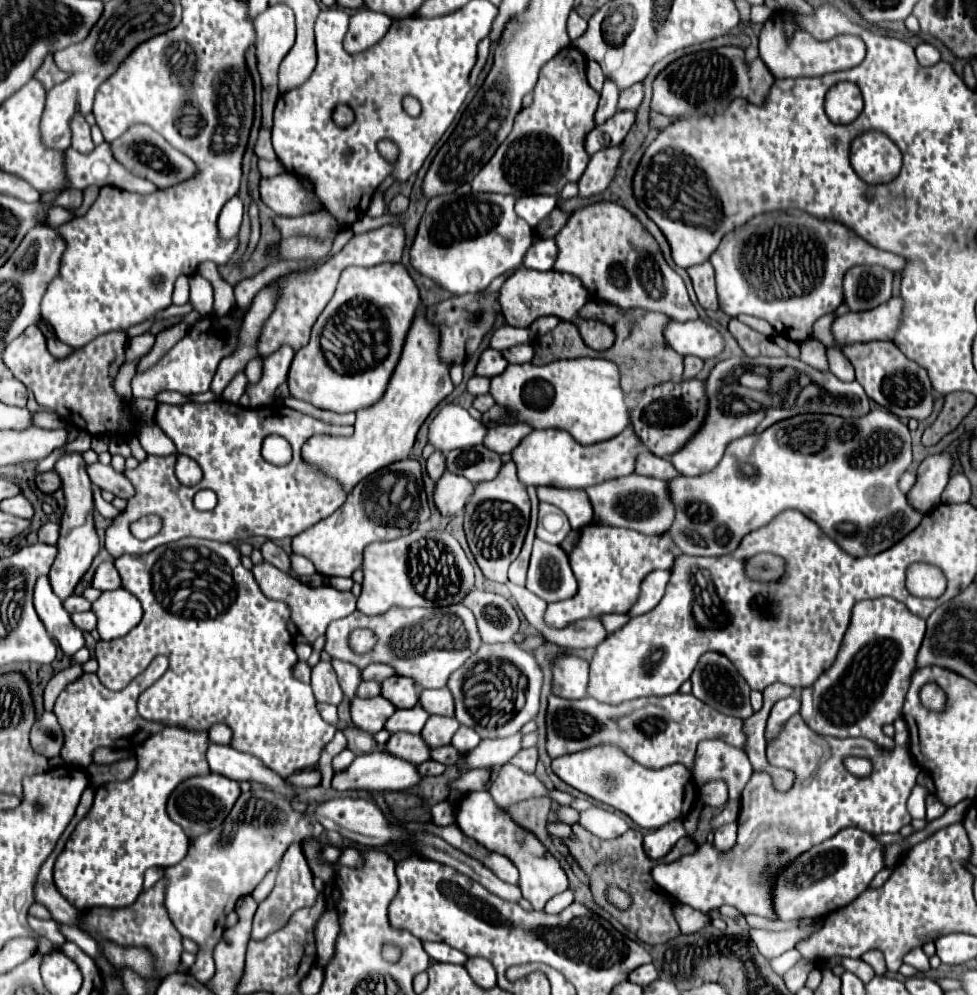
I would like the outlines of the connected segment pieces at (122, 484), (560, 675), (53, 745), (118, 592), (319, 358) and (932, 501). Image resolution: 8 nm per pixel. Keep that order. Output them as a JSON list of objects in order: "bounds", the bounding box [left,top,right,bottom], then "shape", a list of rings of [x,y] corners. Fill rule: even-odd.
[{"bounds":[87,465,133,499],"shape":[[[87,465],[87,473],[91,477],[91,481],[95,485],[99,485],[101,489],[111,491],[115,497],[121,499],[131,499],[133,497],[133,485],[129,479],[125,479],[125,473],[115,471],[111,465]]]},{"bounds":[553,655,589,699],"shape":[[[561,655],[553,667],[553,695],[563,699],[587,697],[589,663],[575,655]]]},{"bounds":[31,711,63,759],"shape":[[[45,711],[31,729],[31,747],[35,753],[45,755],[47,759],[57,757],[63,747],[63,731],[55,713]]]},{"bounds":[93,589,143,641],"shape":[[[115,589],[101,593],[93,603],[93,613],[97,615],[97,631],[101,639],[111,641],[127,635],[135,625],[139,625],[143,609],[127,589]]]},{"bounds":[287,263,419,413],"shape":[[[401,263],[347,267],[341,273],[333,299],[327,303],[329,311],[343,311],[339,313],[341,325],[337,329],[337,345],[345,345],[343,349],[337,349],[337,355],[331,361],[327,351],[321,347],[321,335],[327,323],[337,319],[317,319],[311,331],[311,341],[293,357],[287,379],[291,395],[295,399],[313,403],[319,409],[329,409],[335,413],[349,413],[375,405],[387,391],[389,379],[401,359],[407,333],[415,315],[419,313],[419,305],[419,289]],[[363,303],[375,307],[361,307]],[[341,319],[351,319],[351,325],[343,327]]]},{"bounds":[907,453,955,513],"shape":[[[935,453],[923,459],[917,471],[917,487],[907,495],[909,503],[923,513],[933,511],[941,503],[941,493],[949,483],[955,461],[951,453]]]}]

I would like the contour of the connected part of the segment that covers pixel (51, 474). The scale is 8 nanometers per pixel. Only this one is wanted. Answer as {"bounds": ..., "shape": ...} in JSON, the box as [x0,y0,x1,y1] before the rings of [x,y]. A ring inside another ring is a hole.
{"bounds":[37,471,61,493],"shape":[[[47,471],[47,473],[37,473],[37,487],[43,493],[55,493],[61,487],[61,477],[55,471]]]}

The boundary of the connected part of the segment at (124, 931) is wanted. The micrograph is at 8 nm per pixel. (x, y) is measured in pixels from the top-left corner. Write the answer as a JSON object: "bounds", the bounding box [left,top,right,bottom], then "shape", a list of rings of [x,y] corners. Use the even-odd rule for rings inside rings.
{"bounds":[85,879,183,975],"shape":[[[161,879],[159,883],[155,883],[149,891],[143,891],[137,901],[129,907],[121,907],[121,909],[109,909],[109,907],[95,907],[87,911],[85,917],[85,931],[91,933],[95,939],[109,939],[117,945],[143,945],[149,947],[159,959],[161,963],[165,963],[165,975],[169,975],[169,965],[173,967],[173,963],[179,963],[181,953],[183,953],[183,937],[179,935],[179,931],[173,927],[165,905],[163,905],[163,893],[165,893],[165,881]]]}

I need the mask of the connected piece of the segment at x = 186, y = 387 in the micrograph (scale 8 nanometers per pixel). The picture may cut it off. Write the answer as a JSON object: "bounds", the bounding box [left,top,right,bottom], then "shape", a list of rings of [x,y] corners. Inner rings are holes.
{"bounds":[131,309,243,399],"shape":[[[233,309],[229,315],[225,315],[225,319],[219,319],[219,321],[211,317],[197,321],[191,327],[191,331],[179,343],[175,343],[175,347],[167,351],[153,367],[133,377],[131,381],[133,397],[155,399],[161,391],[179,391],[183,395],[195,395],[195,393],[209,391],[219,361],[231,355],[237,347],[237,335],[239,335],[241,321],[243,321],[243,313],[239,309]]]}

